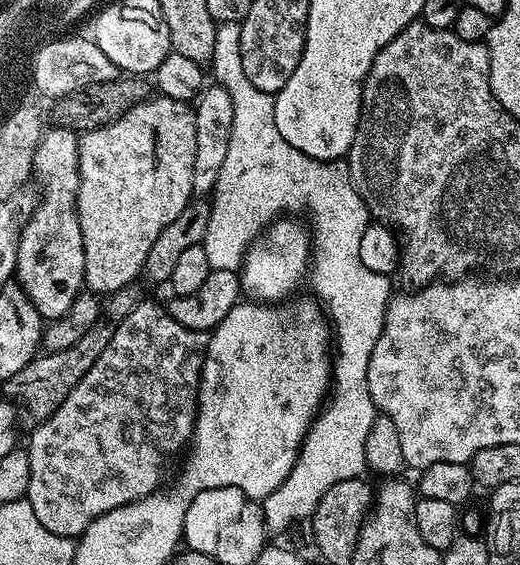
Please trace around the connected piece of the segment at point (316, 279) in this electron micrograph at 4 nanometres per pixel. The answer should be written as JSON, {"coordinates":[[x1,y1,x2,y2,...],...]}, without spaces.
{"coordinates":[[220,24,216,30,216,41,214,42,214,54,210,61,210,72,216,75,215,83,228,91,230,94,230,102,234,106,234,122,230,126,230,147,226,150,226,162,222,162,222,170,216,179,216,187,214,189,215,200,211,201,212,214,210,222,206,226,206,234,204,235,204,249,206,250,206,258,210,258,210,266,218,270,236,270,241,267,245,252,251,248,257,236,261,235,267,229,273,220,277,219,281,214,296,214,292,212,308,212,308,216,312,219,310,223,310,284,316,287,315,295,319,297,325,305,326,312,330,317,331,327,334,329,334,363,332,365,332,382,330,385,330,395,327,397,326,403,323,405,322,411,312,421,312,427,308,429,308,434,304,438,304,444,300,447,300,456,296,460,296,465,292,468,290,474,286,478,286,482,278,488,274,494,270,494,262,501,262,511,264,513,264,526,269,533,284,532,291,526,295,520,307,521,311,517,312,511,318,506,318,502,322,502,322,494,326,494,326,490,330,490,330,486,338,486,338,482,346,482,350,478,360,476,365,471,367,465,366,458,366,440,370,435,371,427,378,415,378,409,374,401,370,398,370,386,368,385,368,371,370,370,370,354,374,354,374,346,378,346,378,338,382,334,384,319,386,318,386,310,388,309,388,301,394,295,394,289,387,275,382,272,371,272,366,270,366,266,362,266,362,258,360,251,362,250,362,236,366,234,370,217,368,207,365,206,363,198,358,194,358,190,352,184,352,177,348,175,348,169,340,162,325,162,315,160,306,154,302,154,302,150,298,150,294,146,290,146,290,142,286,142,286,138,282,138,282,134,278,134,278,126,274,118,274,106,276,101,273,93,258,90,258,86,254,86,254,82,250,82,250,78,246,78,246,70,242,70,242,50,240,49,240,24]]}

